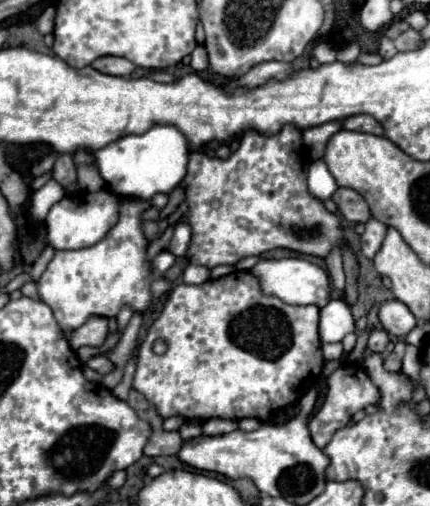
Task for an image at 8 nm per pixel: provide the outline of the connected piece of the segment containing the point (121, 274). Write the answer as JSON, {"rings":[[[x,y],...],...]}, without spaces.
{"rings":[[[119,198],[119,220],[107,232],[107,236],[103,240],[99,240],[95,246],[89,246],[89,248],[55,252],[47,270],[39,278],[37,288],[39,288],[39,298],[53,310],[53,316],[59,324],[61,332],[67,334],[67,332],[77,330],[91,316],[115,318],[123,306],[129,306],[133,312],[139,312],[139,314],[145,314],[153,308],[151,284],[165,276],[165,272],[175,264],[175,256],[171,252],[159,252],[153,260],[147,260],[149,242],[143,234],[143,218],[141,218],[141,214],[147,208],[151,208],[149,202],[141,202],[141,200],[133,200],[133,198]]]}

